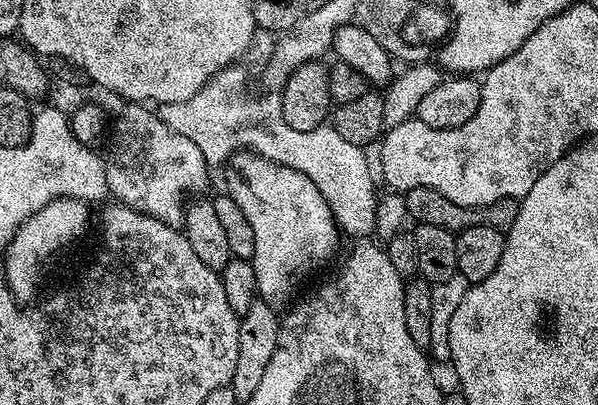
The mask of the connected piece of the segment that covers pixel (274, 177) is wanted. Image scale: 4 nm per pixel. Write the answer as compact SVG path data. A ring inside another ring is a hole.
M238 151L228 162L227 169L227 195L239 203L255 234L252 262L258 298L271 306L281 307L308 273L315 272L336 255L337 219L315 183L291 167L281 166L253 152Z

